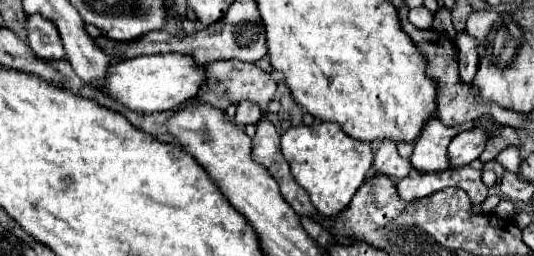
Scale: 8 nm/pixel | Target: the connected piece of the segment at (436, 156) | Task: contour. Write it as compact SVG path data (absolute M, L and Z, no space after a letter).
M429 118L425 122L419 138L415 140L415 148L411 154L413 168L423 170L423 172L447 170L449 168L447 146L449 146L451 138L459 132L471 130L473 126L475 126L475 120L447 128L437 118Z

